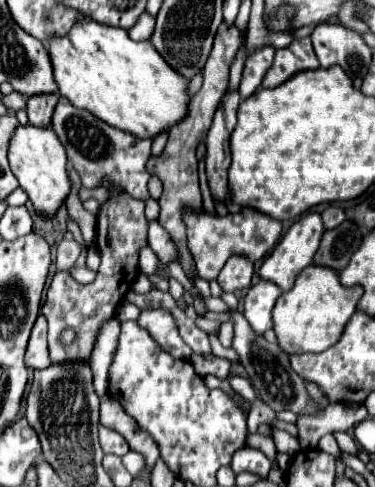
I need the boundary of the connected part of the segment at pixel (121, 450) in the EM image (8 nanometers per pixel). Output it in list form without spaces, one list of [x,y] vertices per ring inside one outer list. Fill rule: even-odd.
[[[100,427],[100,445],[102,445],[104,453],[112,453],[112,455],[118,455],[118,457],[122,457],[130,451],[126,439],[122,439],[120,433],[106,429],[106,427]]]

